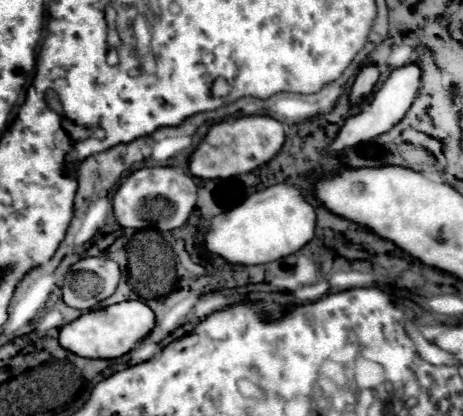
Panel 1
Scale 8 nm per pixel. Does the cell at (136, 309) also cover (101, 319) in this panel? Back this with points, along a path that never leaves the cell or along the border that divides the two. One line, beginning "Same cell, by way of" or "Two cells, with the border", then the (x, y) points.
Same cell, by way of (119, 312)

